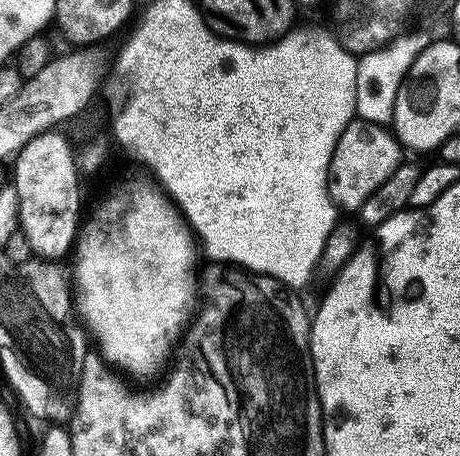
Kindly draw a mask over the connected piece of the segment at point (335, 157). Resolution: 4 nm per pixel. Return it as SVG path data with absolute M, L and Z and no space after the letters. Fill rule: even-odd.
M354 118L340 134L329 165L328 194L340 211L356 213L367 196L375 192L403 161L403 148L384 126Z

